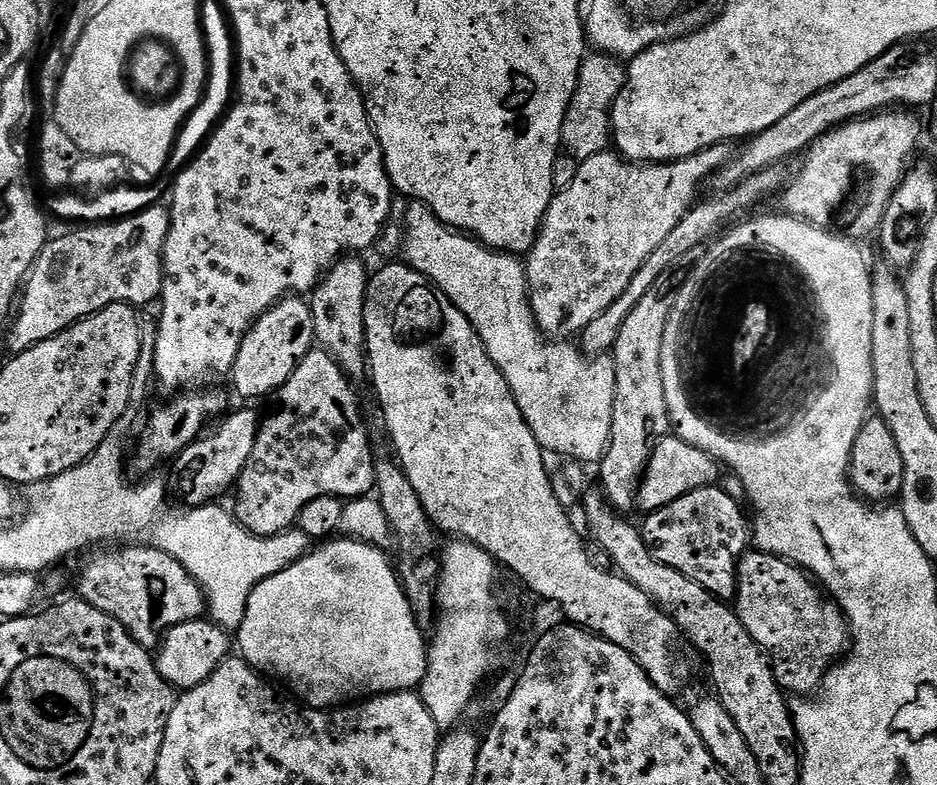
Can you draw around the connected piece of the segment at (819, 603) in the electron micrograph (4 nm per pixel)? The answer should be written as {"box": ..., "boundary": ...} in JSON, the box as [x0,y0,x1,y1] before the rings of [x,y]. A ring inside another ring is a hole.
{"box":[734,550,850,693],"boundary":[[[759,550],[745,552],[744,557],[740,559],[740,565],[736,568],[734,607],[742,626],[750,630],[750,638],[754,638],[754,642],[758,642],[758,646],[762,646],[762,650],[768,654],[776,680],[785,693],[815,693],[824,683],[824,675],[847,653],[850,647],[848,620],[836,601],[829,598],[819,583],[803,568],[797,564],[791,564],[789,560],[784,560],[781,556]]]}

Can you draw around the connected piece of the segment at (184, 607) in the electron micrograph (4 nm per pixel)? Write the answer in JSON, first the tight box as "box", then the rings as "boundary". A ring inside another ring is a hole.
{"box":[79,546,206,649],"boundary":[[[151,546],[144,548],[128,548],[125,552],[104,552],[97,560],[92,560],[80,572],[79,599],[87,600],[88,604],[98,606],[110,618],[122,622],[128,633],[144,648],[159,649],[162,634],[182,622],[201,619],[206,612],[206,597],[200,583],[189,574],[186,566],[170,554]]]}

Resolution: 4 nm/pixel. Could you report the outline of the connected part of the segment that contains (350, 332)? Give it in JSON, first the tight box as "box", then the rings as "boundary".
{"box":[310,258,370,382],"boundary":[[[341,258],[328,269],[323,280],[310,296],[314,314],[316,340],[323,351],[338,362],[349,380],[359,382],[366,376],[366,345],[364,343],[364,303],[370,279],[369,269],[364,269],[360,258]]]}

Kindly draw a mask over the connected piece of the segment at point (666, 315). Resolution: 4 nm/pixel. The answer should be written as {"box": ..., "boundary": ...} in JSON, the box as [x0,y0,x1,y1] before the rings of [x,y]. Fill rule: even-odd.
{"box":[598,248,704,510],"boundary":[[[704,248],[690,250],[690,254],[654,282],[649,292],[638,301],[638,306],[630,310],[622,330],[611,350],[611,358],[616,371],[616,389],[614,390],[614,414],[612,415],[612,433],[604,459],[598,465],[600,471],[599,487],[617,510],[636,508],[640,495],[640,479],[646,466],[665,436],[672,428],[672,419],[666,406],[666,386],[662,382],[662,354],[668,332],[668,323],[672,320],[672,311],[676,308],[676,299],[685,291],[688,277],[704,260]]]}

